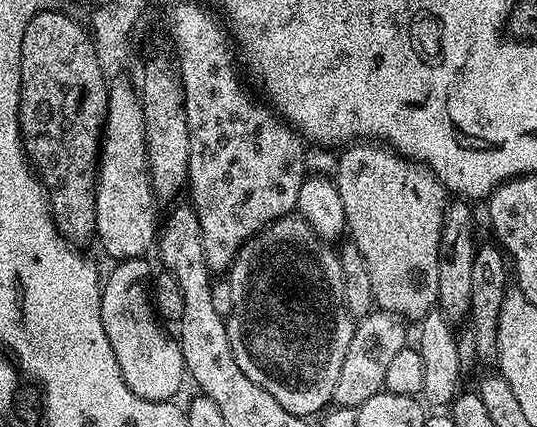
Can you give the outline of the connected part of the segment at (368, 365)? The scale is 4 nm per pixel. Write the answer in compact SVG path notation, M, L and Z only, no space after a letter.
M372 310L360 317L355 325L353 338L342 362L341 373L331 395L336 406L356 408L384 389L385 373L393 362L394 355L408 345L406 321L392 312Z

